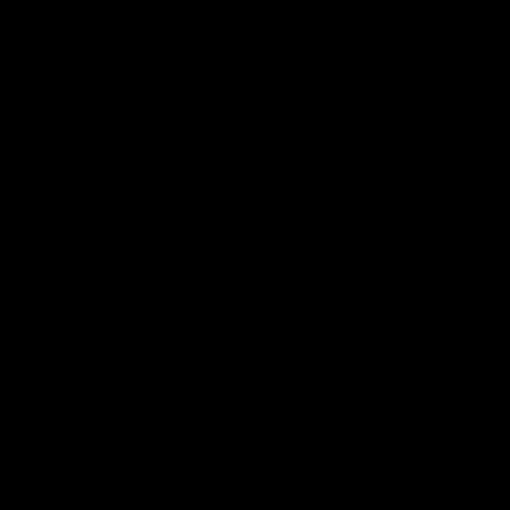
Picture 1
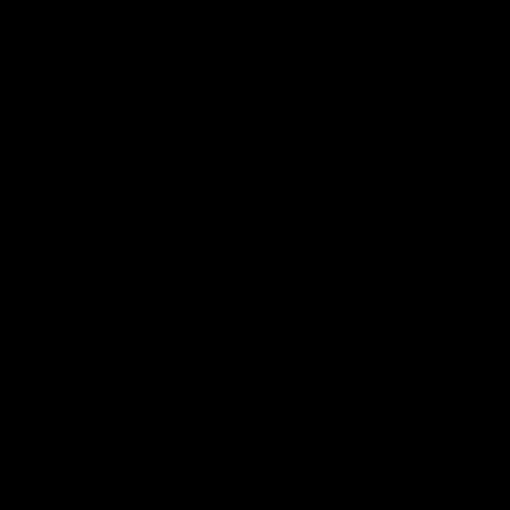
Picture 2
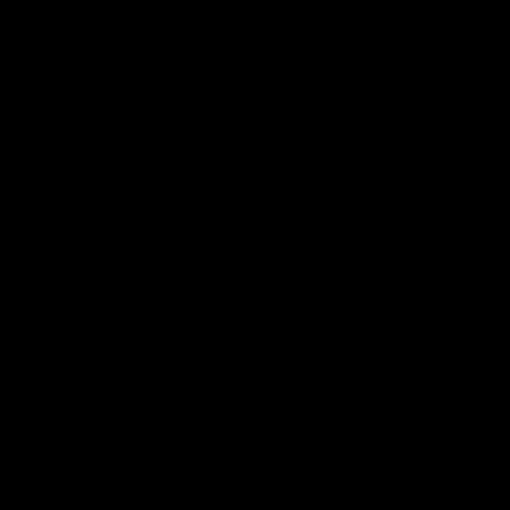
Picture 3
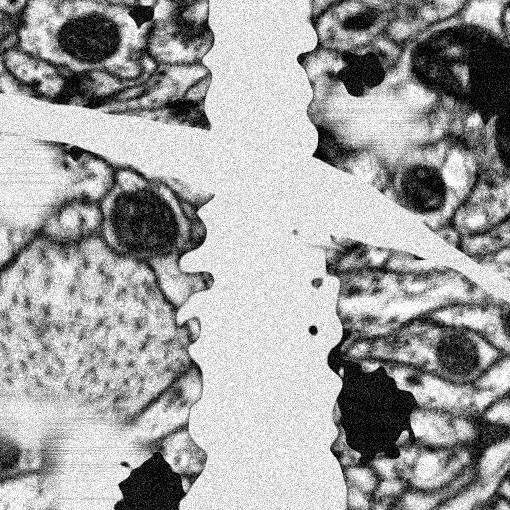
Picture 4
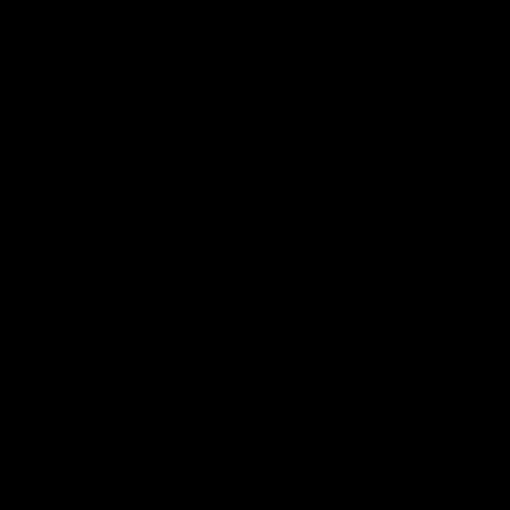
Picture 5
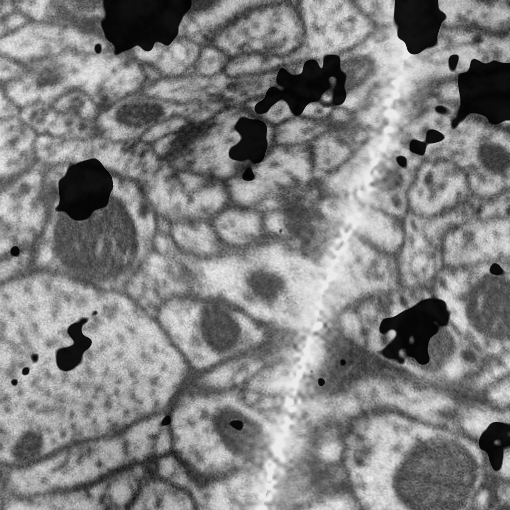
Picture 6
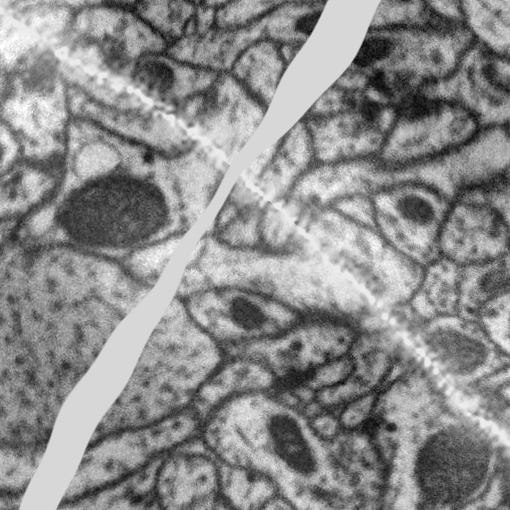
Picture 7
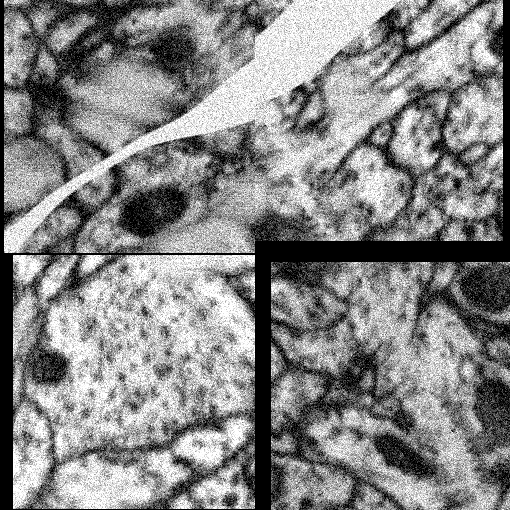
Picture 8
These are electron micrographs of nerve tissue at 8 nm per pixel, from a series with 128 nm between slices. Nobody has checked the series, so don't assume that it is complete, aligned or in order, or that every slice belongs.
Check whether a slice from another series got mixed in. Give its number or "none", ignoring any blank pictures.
none

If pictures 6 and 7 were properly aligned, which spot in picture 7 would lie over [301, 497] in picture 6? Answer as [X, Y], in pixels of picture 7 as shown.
[323, 500]

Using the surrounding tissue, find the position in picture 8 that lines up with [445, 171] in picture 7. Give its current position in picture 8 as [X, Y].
[447, 58]

